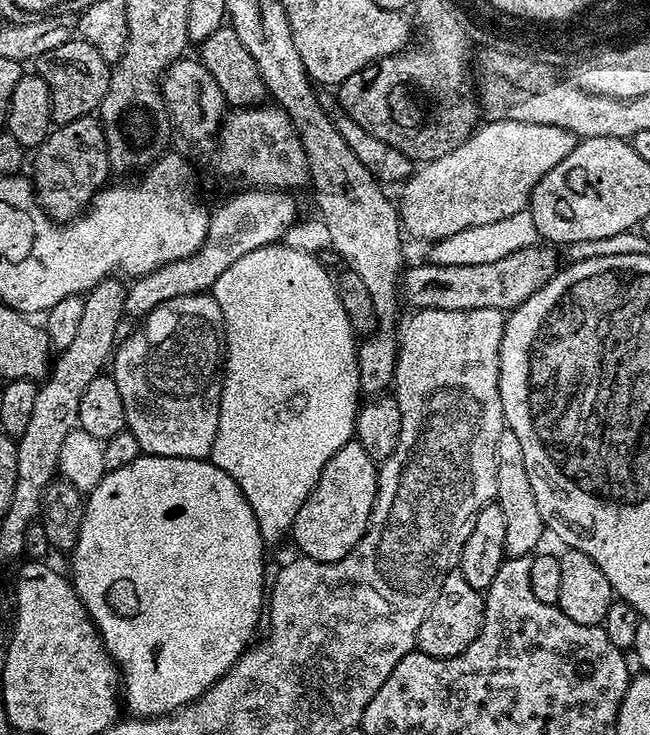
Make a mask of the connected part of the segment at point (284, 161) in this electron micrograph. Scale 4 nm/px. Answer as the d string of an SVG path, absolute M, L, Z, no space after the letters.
M264 107L236 108L225 115L211 153L212 168L228 180L241 180L244 186L297 190L310 180L300 133L283 108Z

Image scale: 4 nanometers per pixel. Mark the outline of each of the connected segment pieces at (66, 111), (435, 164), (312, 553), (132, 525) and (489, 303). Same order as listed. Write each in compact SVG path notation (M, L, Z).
M73 38L62 42L55 50L46 50L34 62L34 72L46 82L50 90L50 102L52 103L52 124L59 126L69 124L83 116L93 115L99 109L108 89L108 77L110 66L90 46L90 42L79 38Z
M488 120L481 123L450 154L442 154L442 158L427 161L420 166L424 168L417 167L408 178L403 185L404 193L400 200L398 196L398 217L403 231L409 236L435 242L450 238L450 234L458 234L458 230L486 226L486 222L498 222L525 211L529 207L534 186L551 168L558 166L558 162L562 162L562 158L566 158L566 154L570 154L577 143L576 133L562 126L513 120Z
M349 440L322 470L318 482L310 490L302 510L292 523L291 543L296 543L300 556L308 556L318 562L338 562L358 546L368 529L368 519L372 516L372 507L376 501L376 478L378 464L366 454L360 441Z
M141 454L126 466L113 472L105 471L103 478L87 493L84 501L84 517L78 530L78 542L70 553L72 572L70 579L80 595L80 601L86 606L90 618L100 631L104 648L112 661L116 663L119 679L122 681L122 704L128 708L133 717L151 718L166 716L193 704L211 684L218 682L232 669L239 656L249 647L252 635L256 632L256 623L261 623L262 609L266 604L266 580L264 584L264 552L266 545L258 530L258 518L254 518L254 510L250 510L250 502L242 494L238 482L226 474L226 470L218 470L211 459L191 460L190 458L174 458L173 456L146 456Z
M548 246L523 248L498 262L482 262L482 266L438 266L430 263L413 263L402 272L402 300L409 309L437 308L438 310L480 310L496 308L509 313L522 306L558 271L556 256Z

